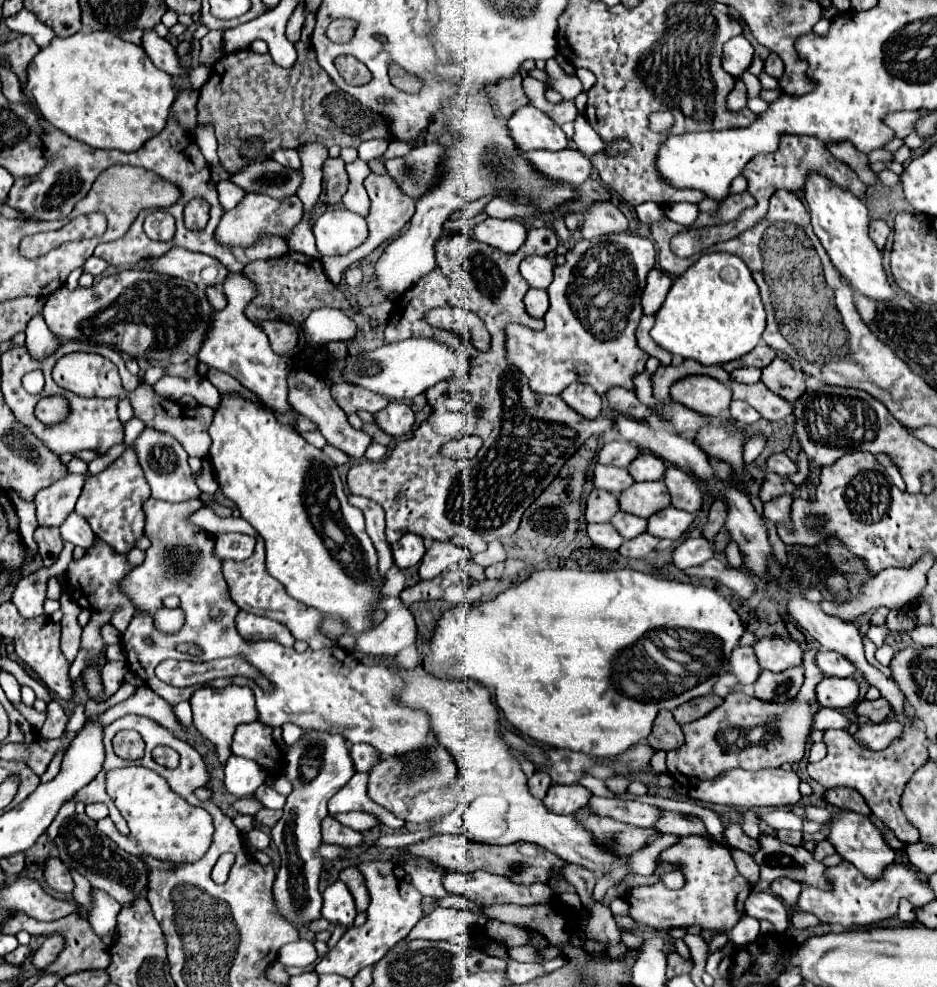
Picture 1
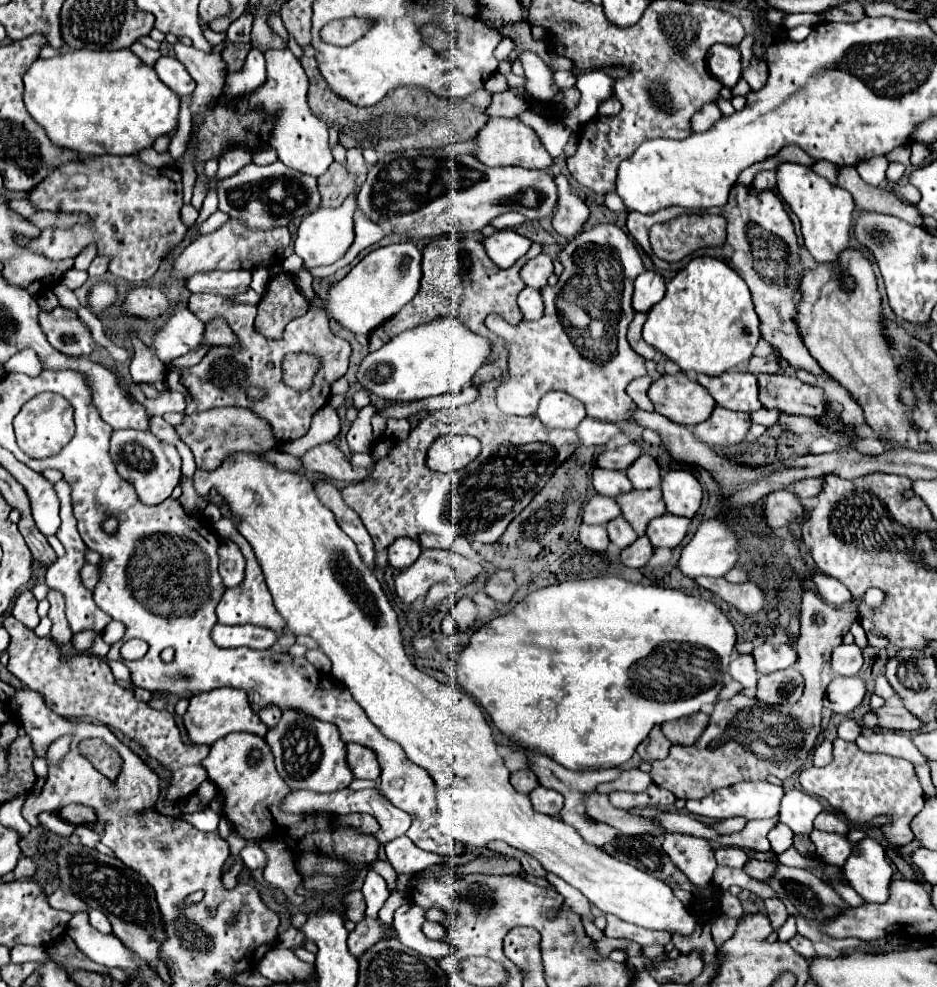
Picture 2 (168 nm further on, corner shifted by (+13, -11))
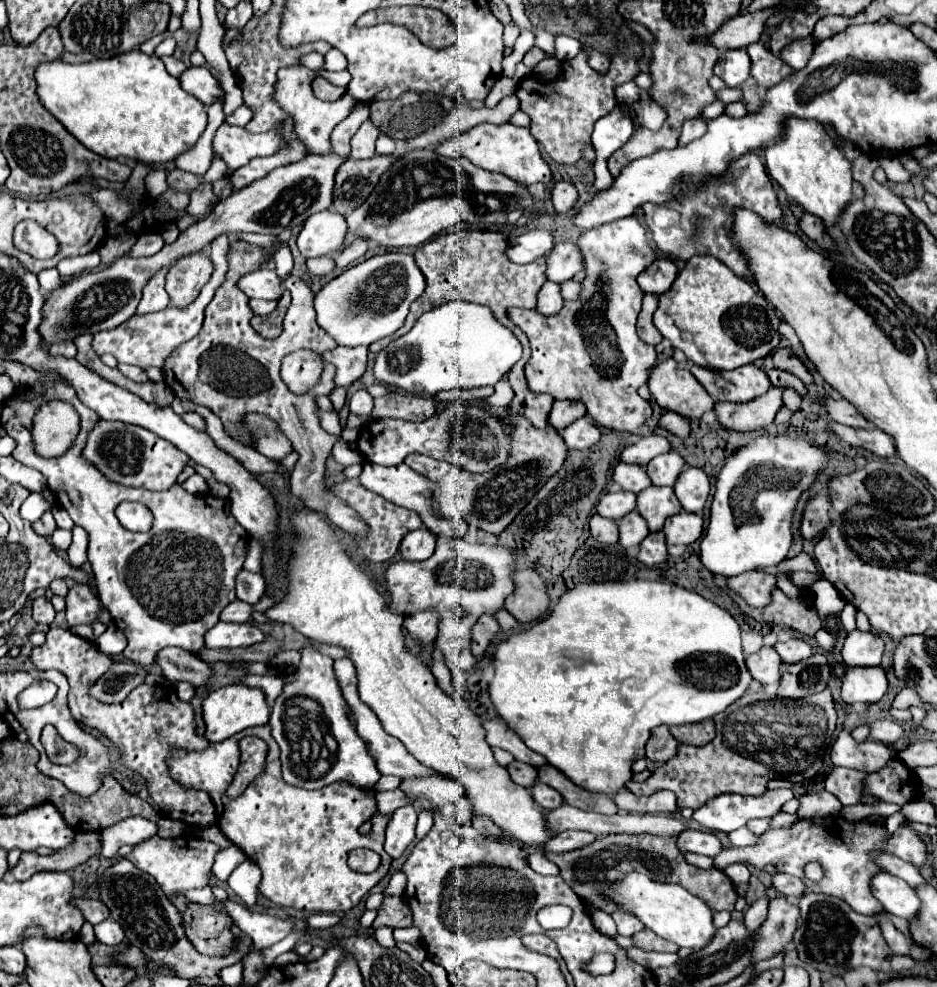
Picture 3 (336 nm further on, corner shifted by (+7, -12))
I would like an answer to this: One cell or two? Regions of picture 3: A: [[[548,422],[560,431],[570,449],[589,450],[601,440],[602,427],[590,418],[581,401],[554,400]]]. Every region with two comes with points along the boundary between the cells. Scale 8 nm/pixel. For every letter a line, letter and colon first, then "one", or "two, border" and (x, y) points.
A: two, border (587, 415), (578, 417), (560, 431)

